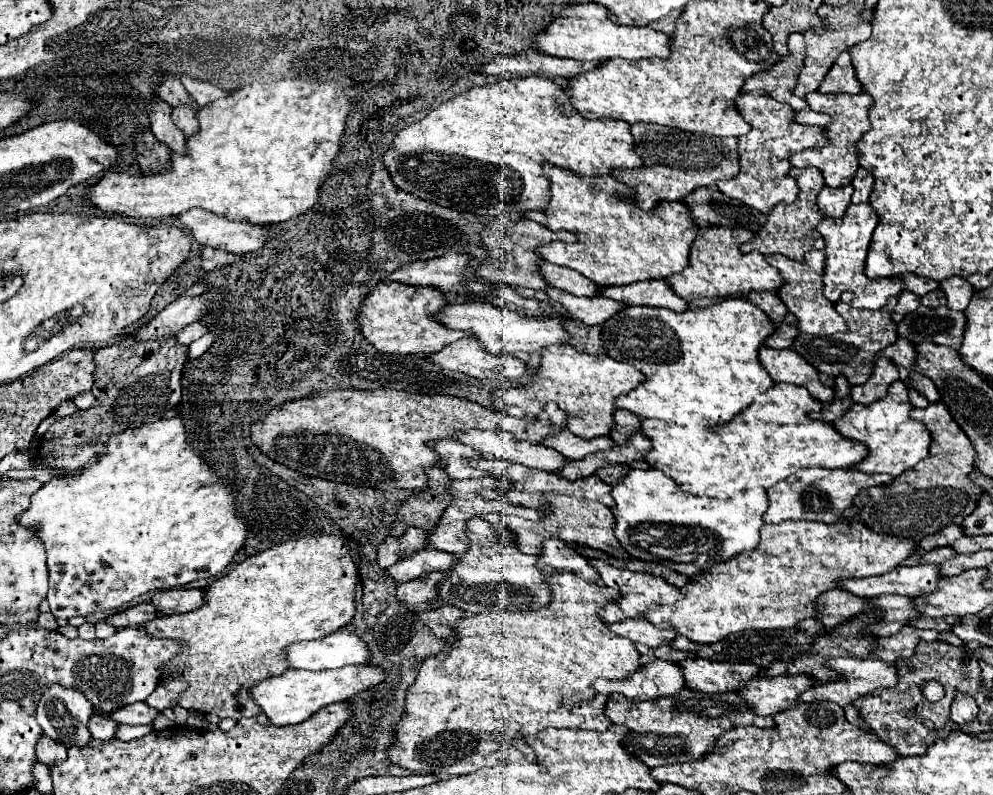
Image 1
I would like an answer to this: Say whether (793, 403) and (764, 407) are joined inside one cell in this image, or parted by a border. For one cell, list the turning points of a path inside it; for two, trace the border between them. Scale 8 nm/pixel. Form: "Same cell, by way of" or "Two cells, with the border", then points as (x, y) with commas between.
Same cell, by way of (769, 409)

